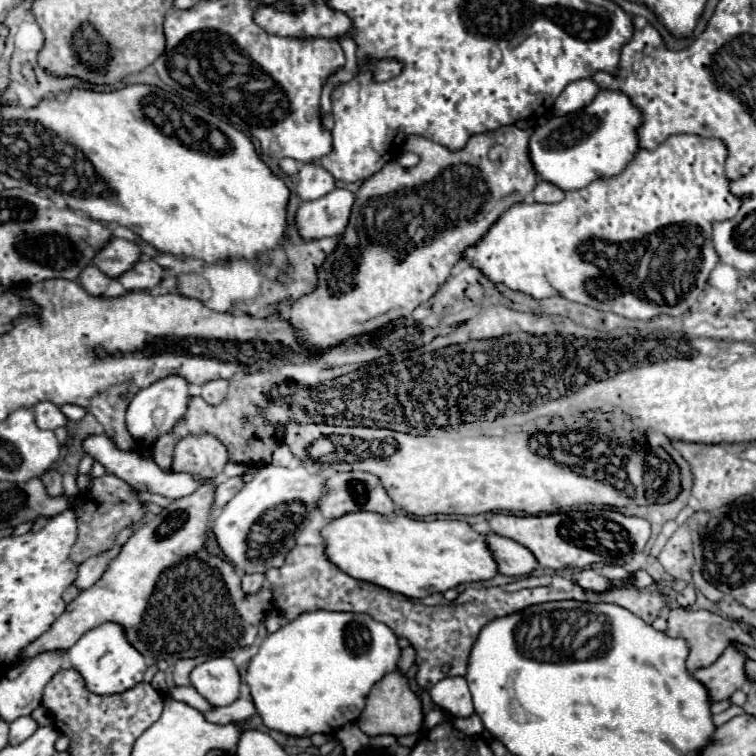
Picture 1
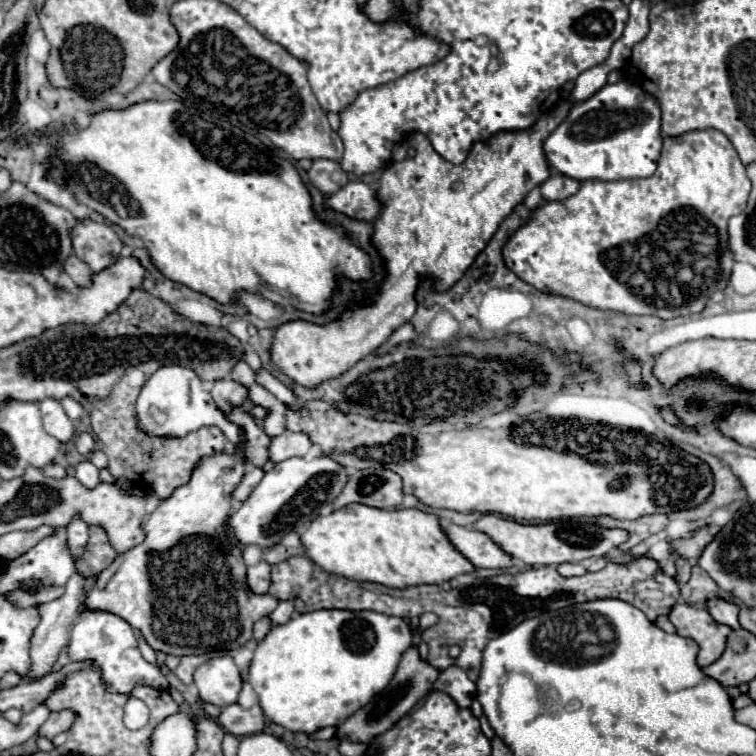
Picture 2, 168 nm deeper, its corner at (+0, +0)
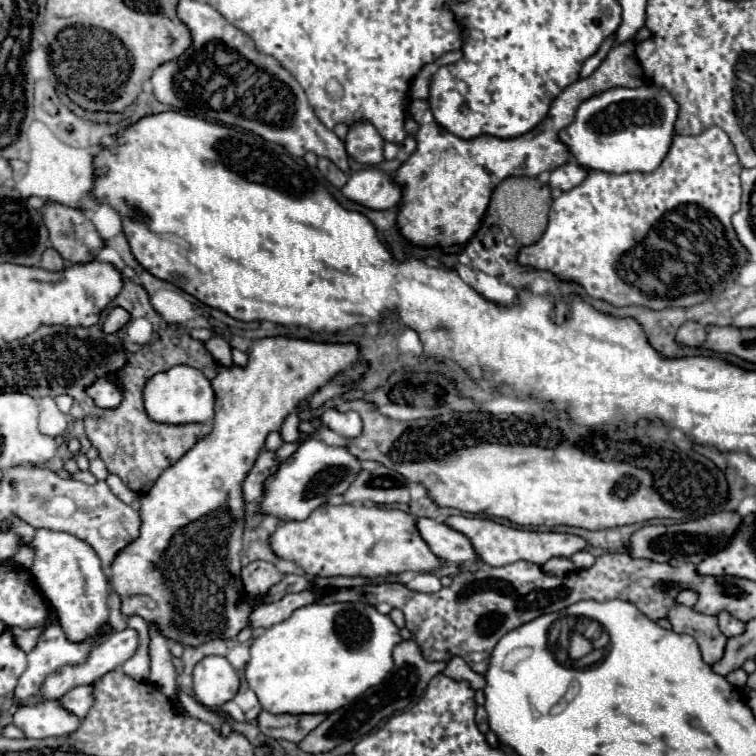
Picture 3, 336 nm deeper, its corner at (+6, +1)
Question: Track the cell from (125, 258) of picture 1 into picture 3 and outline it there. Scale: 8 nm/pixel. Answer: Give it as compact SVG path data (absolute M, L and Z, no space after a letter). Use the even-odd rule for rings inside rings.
M47 206L43 214L51 236L51 246L71 264L87 264L105 246L93 222L81 210L67 206Z

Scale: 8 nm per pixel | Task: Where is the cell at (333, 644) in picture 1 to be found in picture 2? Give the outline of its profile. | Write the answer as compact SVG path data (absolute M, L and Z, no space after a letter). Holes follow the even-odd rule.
M321 609L321 611L311 611L311 613L299 613L299 615L293 615L287 623L275 625L269 631L269 635L263 641L259 641L259 645L255 649L255 657L253 657L251 667L249 667L249 683L257 691L259 701L261 701L261 709L263 709L265 717L271 723L283 725L289 731L315 733L315 731L319 731L323 727L337 727L349 715L353 715L359 707L367 705L379 691L383 691L387 687L387 683L393 679L393 675L397 671L397 663L399 663L403 651L411 645L411 639L413 639L413 635L409 631L409 625L401 617L393 617L393 615L385 615L385 613L375 613L375 611L339 611L339 609L331 609L331 611Z

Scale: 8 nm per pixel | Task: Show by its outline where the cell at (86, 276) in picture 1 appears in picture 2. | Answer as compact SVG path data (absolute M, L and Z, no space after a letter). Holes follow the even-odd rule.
M71 255L71 259L67 259L67 263L63 263L63 271L75 281L75 285L79 287L89 287L91 285L91 275L93 271L75 255Z

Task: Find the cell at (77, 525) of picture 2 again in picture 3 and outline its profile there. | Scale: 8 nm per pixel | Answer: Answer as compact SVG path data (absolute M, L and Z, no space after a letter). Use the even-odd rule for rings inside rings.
M37 530L33 546L35 562L31 566L31 572L45 598L51 602L53 608L57 608L65 636L71 642L101 638L107 632L109 624L109 584L97 552L85 540L69 532L55 530Z

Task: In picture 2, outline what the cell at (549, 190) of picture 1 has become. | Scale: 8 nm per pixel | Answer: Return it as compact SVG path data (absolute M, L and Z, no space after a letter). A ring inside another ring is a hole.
M553 173L553 175L541 185L541 195L543 195L547 201L561 201L561 199L571 197L577 189L579 189L579 181L577 181L577 179L571 179L571 177L567 177L567 175Z

